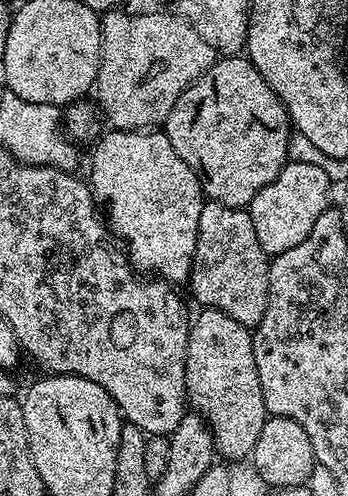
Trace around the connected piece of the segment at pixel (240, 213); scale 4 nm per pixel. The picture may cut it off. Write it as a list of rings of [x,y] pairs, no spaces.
[[[205,200],[198,219],[196,250],[192,260],[190,286],[197,306],[217,309],[230,315],[250,331],[262,323],[268,306],[269,254],[262,251],[254,223],[250,223],[247,208],[226,207],[217,201]]]

